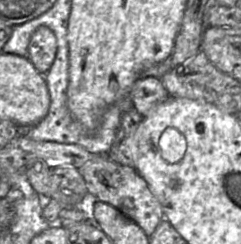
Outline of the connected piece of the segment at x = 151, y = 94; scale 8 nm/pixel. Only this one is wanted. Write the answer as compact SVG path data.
M153 76L138 79L130 91L133 106L143 117L146 117L153 108L168 97L161 80Z

